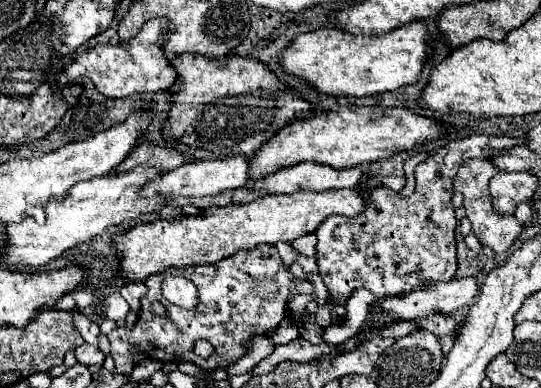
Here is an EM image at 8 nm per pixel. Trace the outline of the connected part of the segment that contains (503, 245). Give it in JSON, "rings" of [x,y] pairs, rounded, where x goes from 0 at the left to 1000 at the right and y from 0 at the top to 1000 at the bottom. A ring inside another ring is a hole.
{"rings":[[[869,410],[861,415],[843,456],[839,456],[839,487],[850,492],[858,503],[858,539],[861,539],[861,559],[872,575],[872,595],[884,606],[891,631],[909,637],[917,652],[932,652],[946,637],[946,626],[954,621],[954,611],[965,595],[965,580],[954,570],[954,559],[939,559],[939,554],[924,554],[909,539],[909,503],[902,497],[902,472],[906,461],[917,451],[917,430],[902,415],[902,410]]]}

